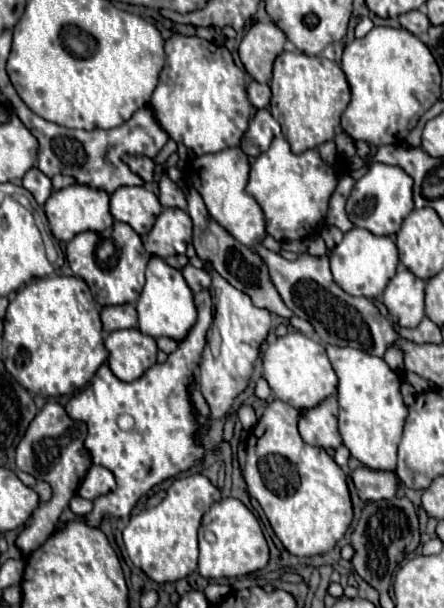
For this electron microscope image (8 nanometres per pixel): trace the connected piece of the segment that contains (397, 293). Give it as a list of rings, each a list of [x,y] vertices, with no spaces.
[[[400,265],[398,273],[386,285],[382,301],[388,307],[388,313],[390,313],[390,319],[392,319],[394,325],[398,325],[398,327],[418,327],[418,323],[424,317],[424,281],[420,277],[412,275],[406,267]]]

